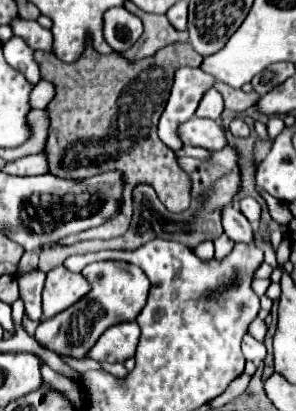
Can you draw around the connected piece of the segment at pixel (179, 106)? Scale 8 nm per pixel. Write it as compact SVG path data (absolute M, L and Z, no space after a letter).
M180 68L176 70L174 86L170 92L170 100L166 104L166 110L162 112L160 124L158 124L158 136L160 140L170 146L172 150L178 150L182 146L176 130L182 122L190 120L202 100L202 94L208 92L216 84L216 78L202 68Z

